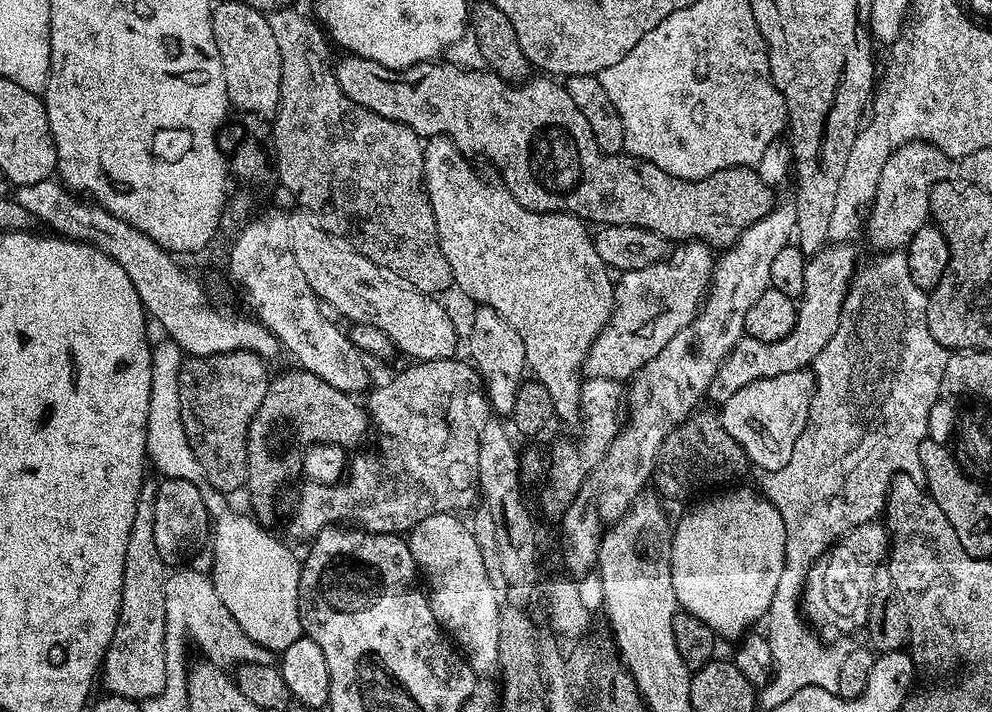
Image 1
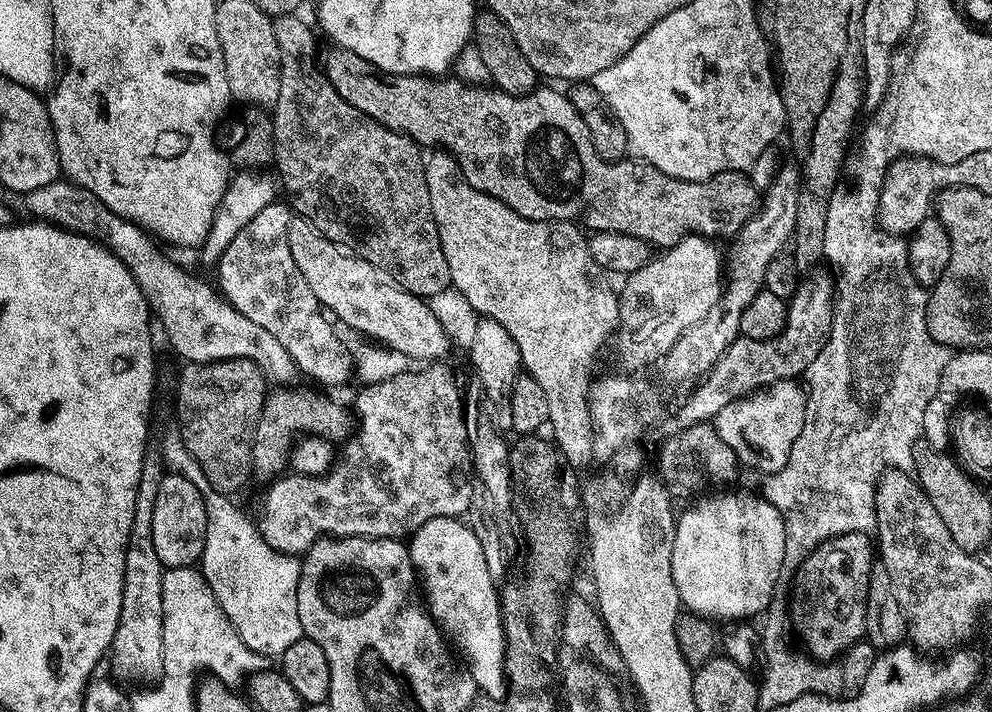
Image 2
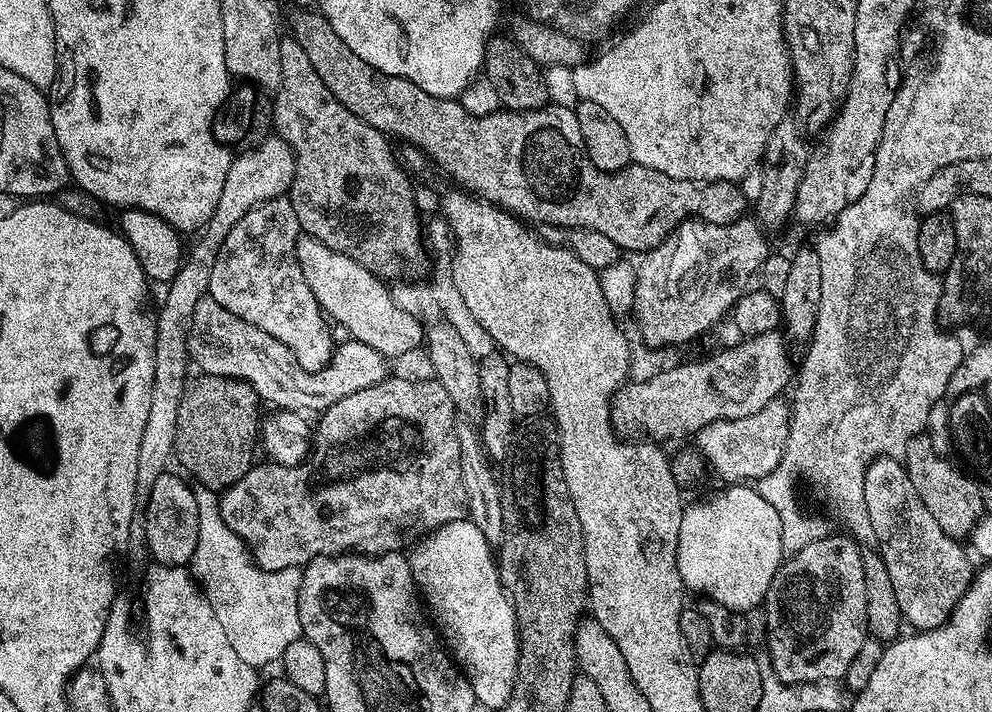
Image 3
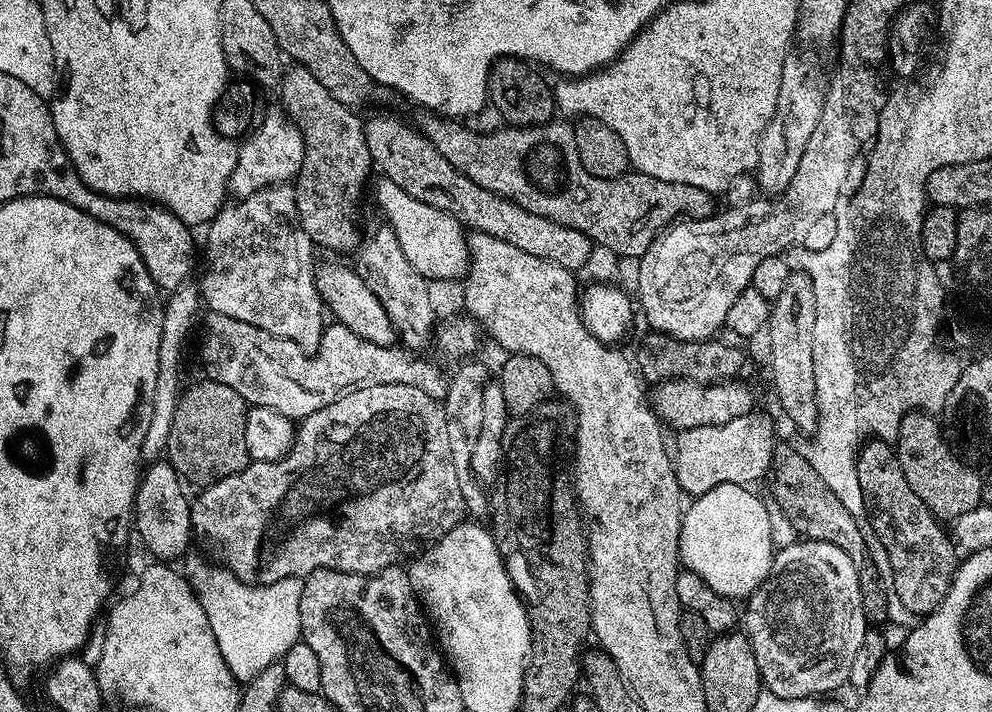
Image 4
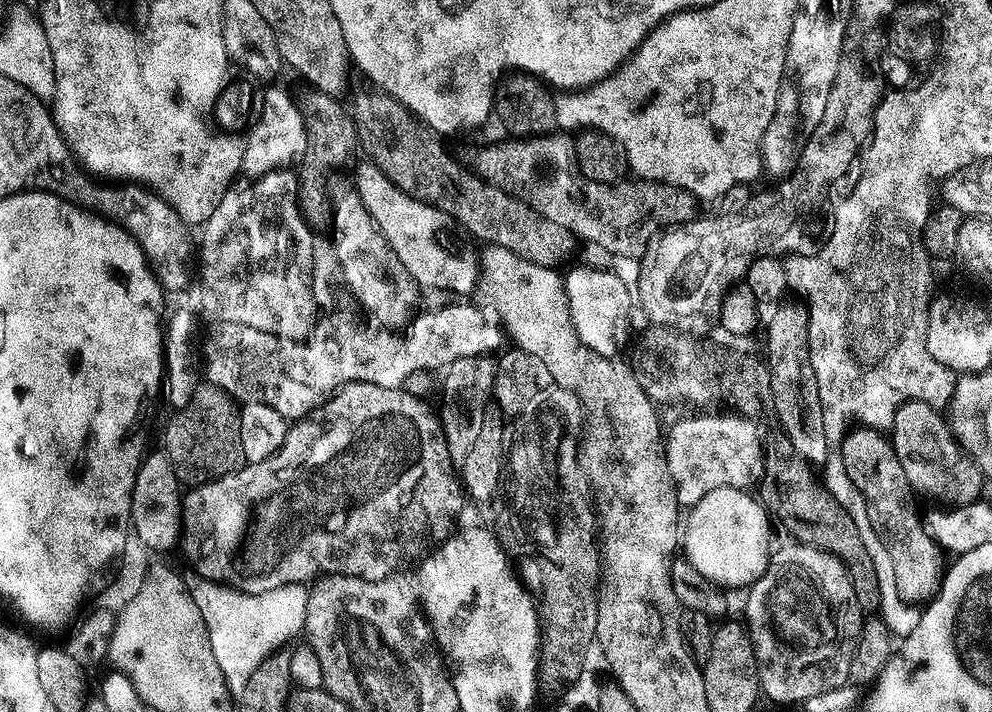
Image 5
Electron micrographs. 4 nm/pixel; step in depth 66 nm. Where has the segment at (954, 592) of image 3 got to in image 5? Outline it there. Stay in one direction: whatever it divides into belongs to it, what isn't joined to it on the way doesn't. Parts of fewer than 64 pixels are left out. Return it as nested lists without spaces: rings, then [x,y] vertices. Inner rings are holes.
[[[856,426],[856,429],[840,444],[840,464],[844,467],[849,482],[860,491],[861,498],[868,503],[868,512],[866,508],[867,523],[874,526],[874,530],[882,538],[890,558],[894,562],[896,588],[901,596],[911,598],[916,602],[931,600],[940,588],[942,579],[942,564],[940,568],[942,549],[919,523],[916,523],[917,525],[912,524],[912,512],[908,509],[907,502],[904,501],[910,495],[908,479],[906,473],[902,470],[902,462],[898,462],[898,454],[894,450],[891,439],[883,431],[875,428]]]

